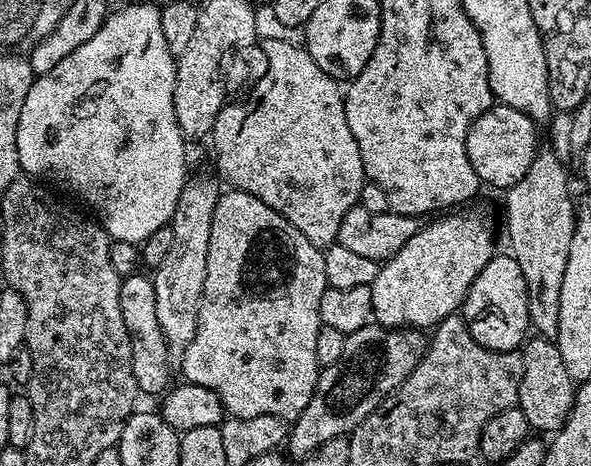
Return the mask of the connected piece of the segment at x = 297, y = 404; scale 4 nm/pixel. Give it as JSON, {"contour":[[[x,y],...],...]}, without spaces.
{"contour":[[[233,188],[219,193],[216,212],[212,212],[212,236],[208,236],[208,272],[204,276],[204,292],[198,309],[198,327],[192,344],[184,352],[180,360],[182,378],[192,384],[200,384],[204,388],[212,388],[216,396],[220,396],[222,409],[229,417],[247,418],[248,416],[276,416],[283,420],[293,420],[304,412],[308,400],[312,400],[314,389],[318,383],[320,367],[316,360],[316,332],[320,332],[320,296],[326,291],[326,277],[324,276],[324,253],[300,228],[296,228],[280,212],[268,208],[264,200],[256,200],[243,190]]]}

